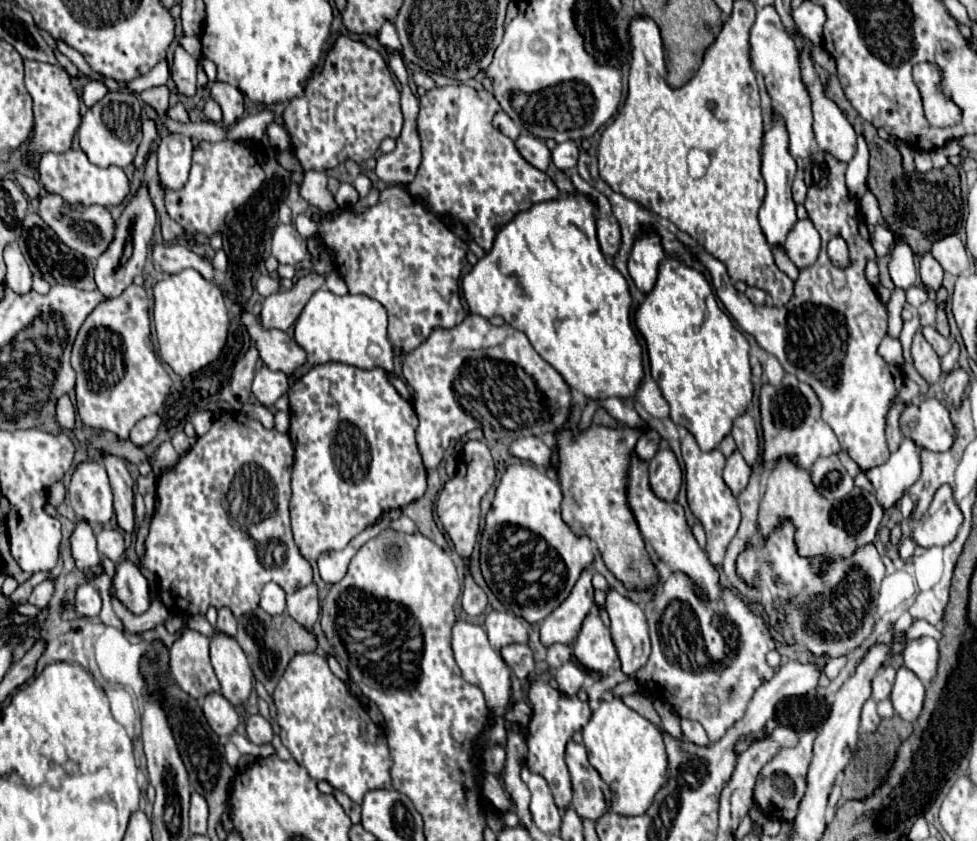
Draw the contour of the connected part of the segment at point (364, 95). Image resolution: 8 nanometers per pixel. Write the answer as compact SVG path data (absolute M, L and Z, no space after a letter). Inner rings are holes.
M339 36L319 78L309 78L305 94L289 100L283 122L305 170L327 170L343 160L363 162L379 150L383 138L397 140L403 130L399 88L377 50L351 36Z

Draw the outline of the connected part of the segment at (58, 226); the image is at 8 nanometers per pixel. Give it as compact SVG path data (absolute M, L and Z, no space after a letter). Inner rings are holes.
M45 194L45 196L39 198L39 214L69 248L81 252L83 256L87 256L91 260L99 258L99 254L107 248L107 244L113 238L115 222L113 222L109 210L103 208L103 206L89 206L89 208L69 206L59 196Z

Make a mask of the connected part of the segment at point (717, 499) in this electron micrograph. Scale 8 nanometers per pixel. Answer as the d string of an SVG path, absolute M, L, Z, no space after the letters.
M685 434L685 438L681 440L681 454L683 454L683 462L685 462L685 478L687 478L687 502L691 512L701 520L705 534L707 534L707 556L711 560L711 564L721 566L723 564L723 554L725 548L729 546L731 538L737 534L739 528L739 504L737 504L737 496L731 492L731 488L727 488L725 480L723 480L723 466L725 466L725 456L715 448L711 452L703 452L697 446L697 440L693 438L693 434Z

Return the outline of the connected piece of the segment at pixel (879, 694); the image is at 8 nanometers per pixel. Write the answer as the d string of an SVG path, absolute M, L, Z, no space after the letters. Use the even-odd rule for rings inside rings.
M883 664L883 668L877 672L877 676L873 678L873 700L887 700L893 688L893 680L895 680L895 668L891 664Z

